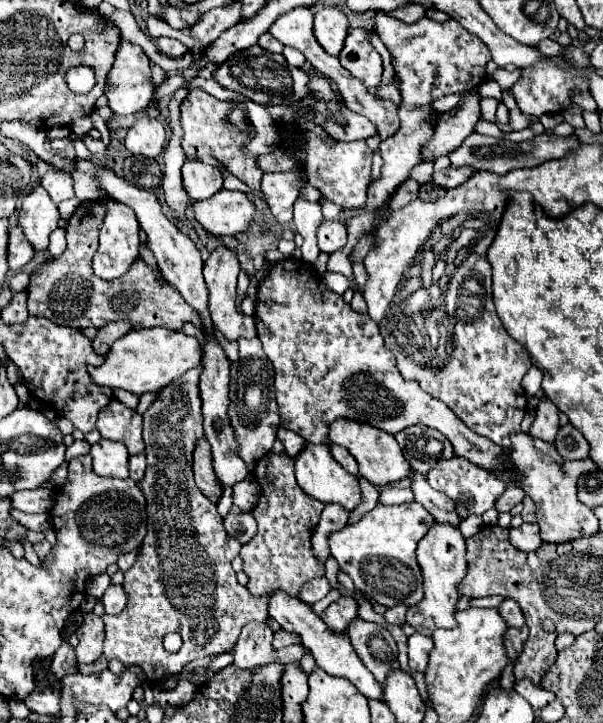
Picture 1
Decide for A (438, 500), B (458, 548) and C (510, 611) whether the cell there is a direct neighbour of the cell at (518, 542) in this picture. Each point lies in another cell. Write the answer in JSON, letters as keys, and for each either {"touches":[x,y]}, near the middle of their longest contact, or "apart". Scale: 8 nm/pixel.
{"A":"apart","B":"apart","C":"apart"}

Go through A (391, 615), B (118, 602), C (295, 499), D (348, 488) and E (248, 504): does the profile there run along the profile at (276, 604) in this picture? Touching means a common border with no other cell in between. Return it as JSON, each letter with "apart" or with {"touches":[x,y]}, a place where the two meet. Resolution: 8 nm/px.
{"A":"apart","B":"apart","C":{"touches":[283,591]},"D":"apart","E":"apart"}

